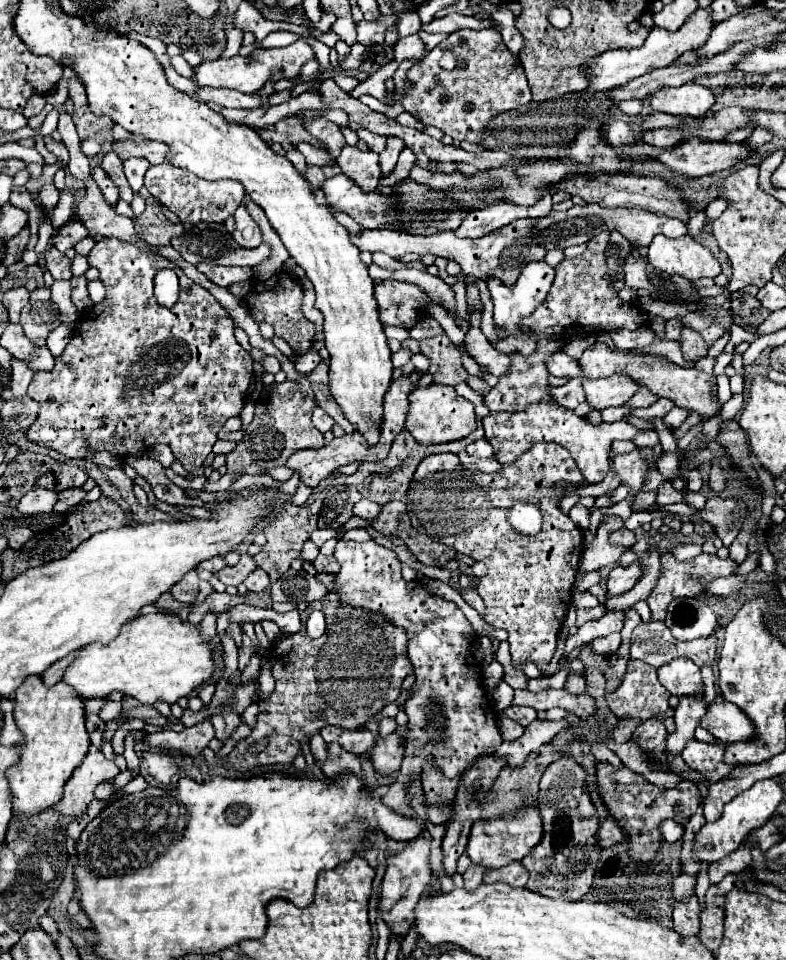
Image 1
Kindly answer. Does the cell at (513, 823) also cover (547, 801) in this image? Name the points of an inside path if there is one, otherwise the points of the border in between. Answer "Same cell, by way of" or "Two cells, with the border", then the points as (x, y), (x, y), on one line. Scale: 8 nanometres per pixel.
Two cells, with the border (522, 861), (526, 857), (526, 854), (529, 854), (530, 850), (533, 850), (534, 846), (537, 846), (541, 842), (543, 836), (543, 820), (536, 806)

